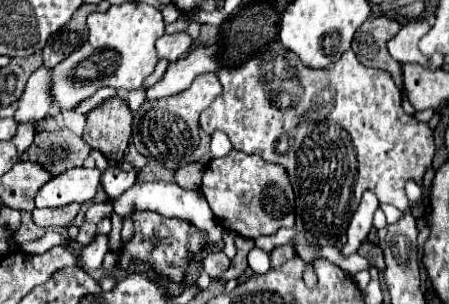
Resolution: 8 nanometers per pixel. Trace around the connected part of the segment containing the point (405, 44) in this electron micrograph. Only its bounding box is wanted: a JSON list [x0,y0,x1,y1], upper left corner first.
[388,20,430,64]

